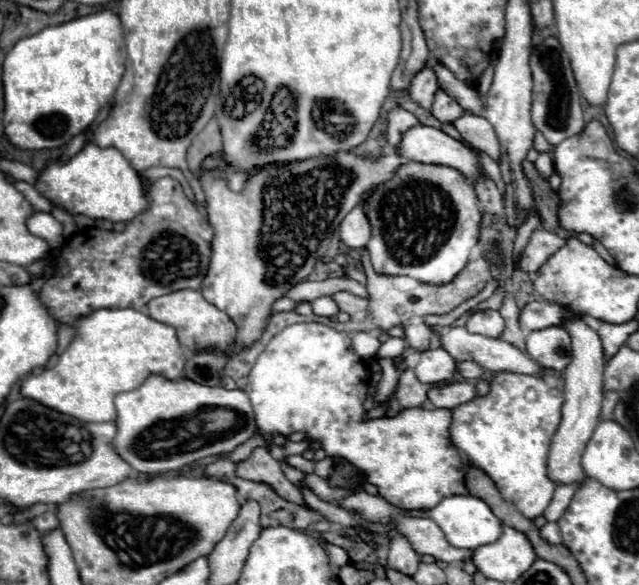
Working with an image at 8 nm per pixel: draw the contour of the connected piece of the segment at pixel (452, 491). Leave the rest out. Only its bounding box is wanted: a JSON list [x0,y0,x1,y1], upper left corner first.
[245,323,467,509]

